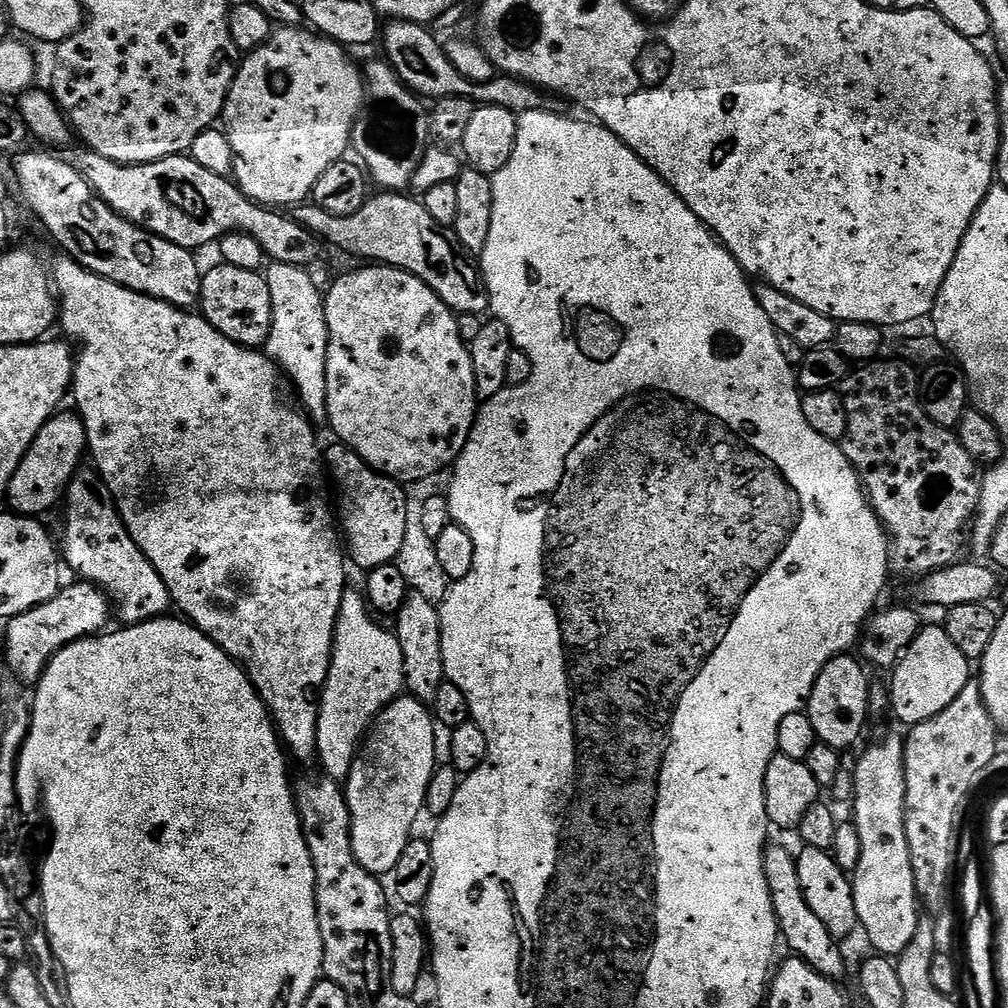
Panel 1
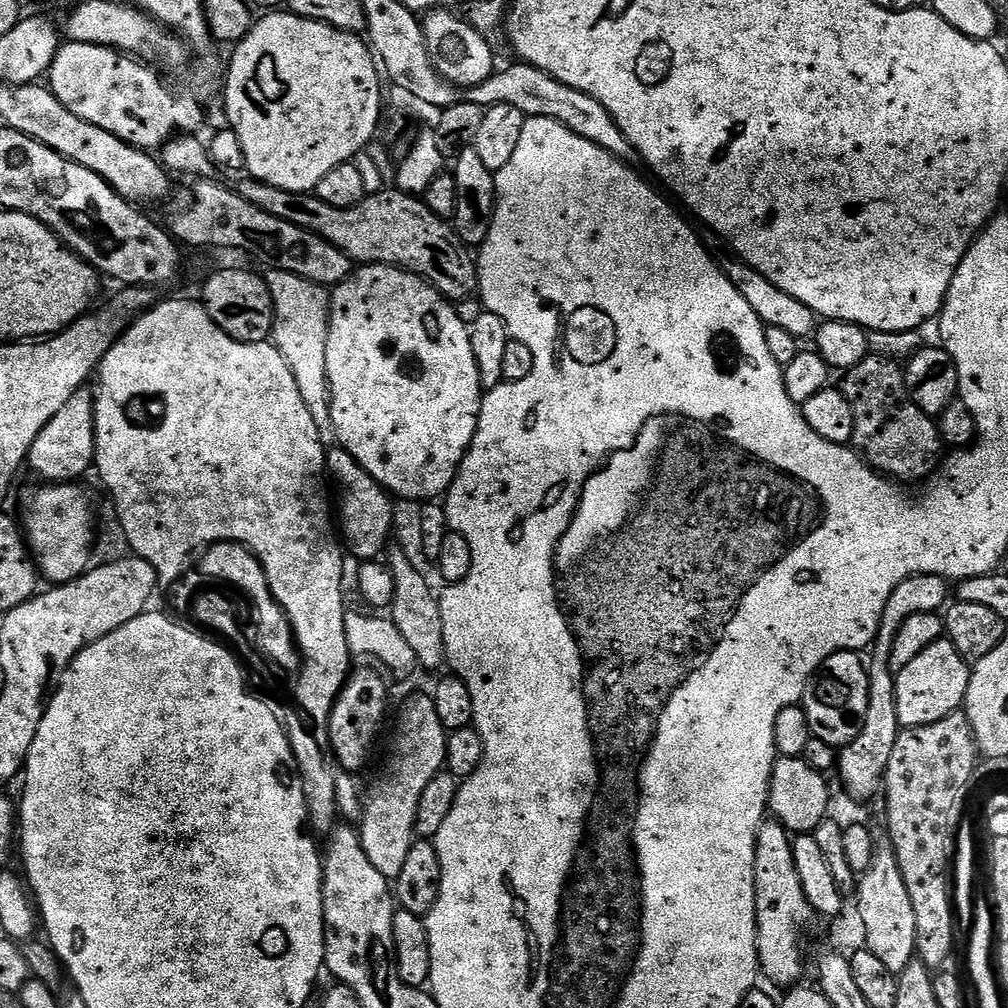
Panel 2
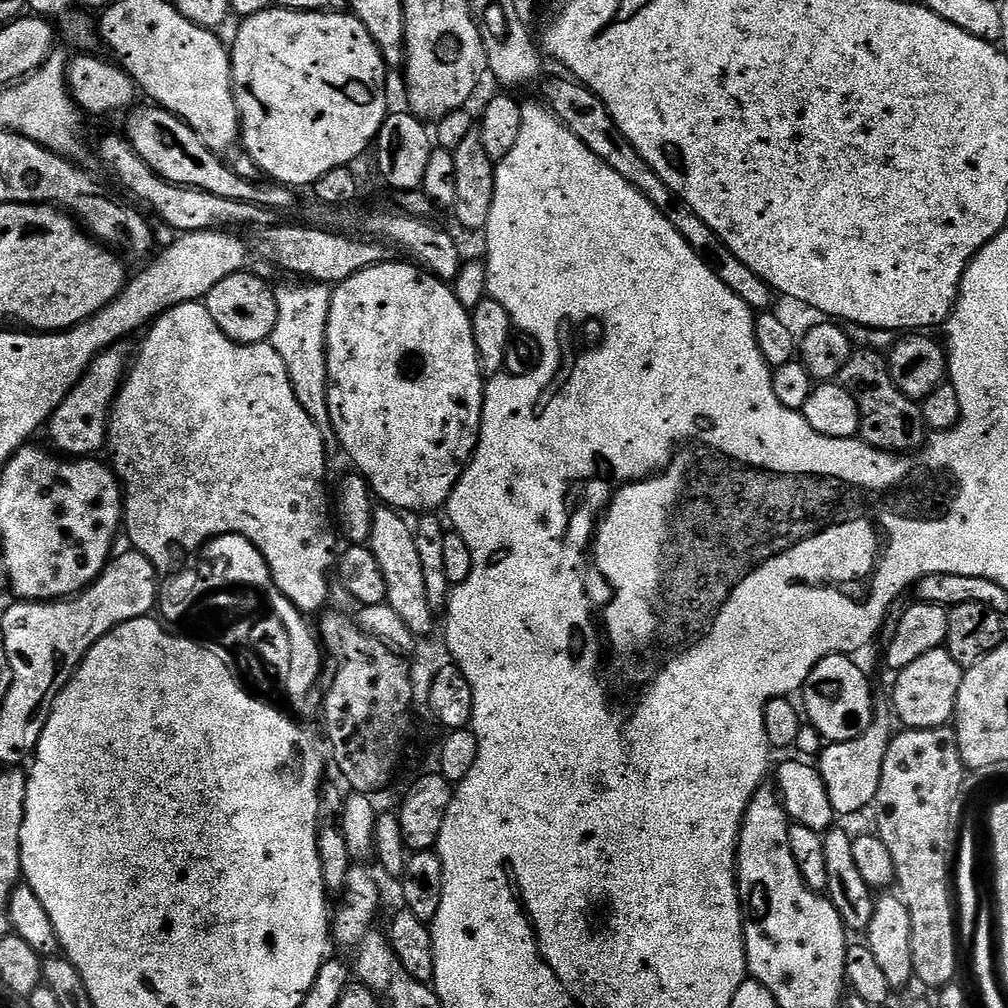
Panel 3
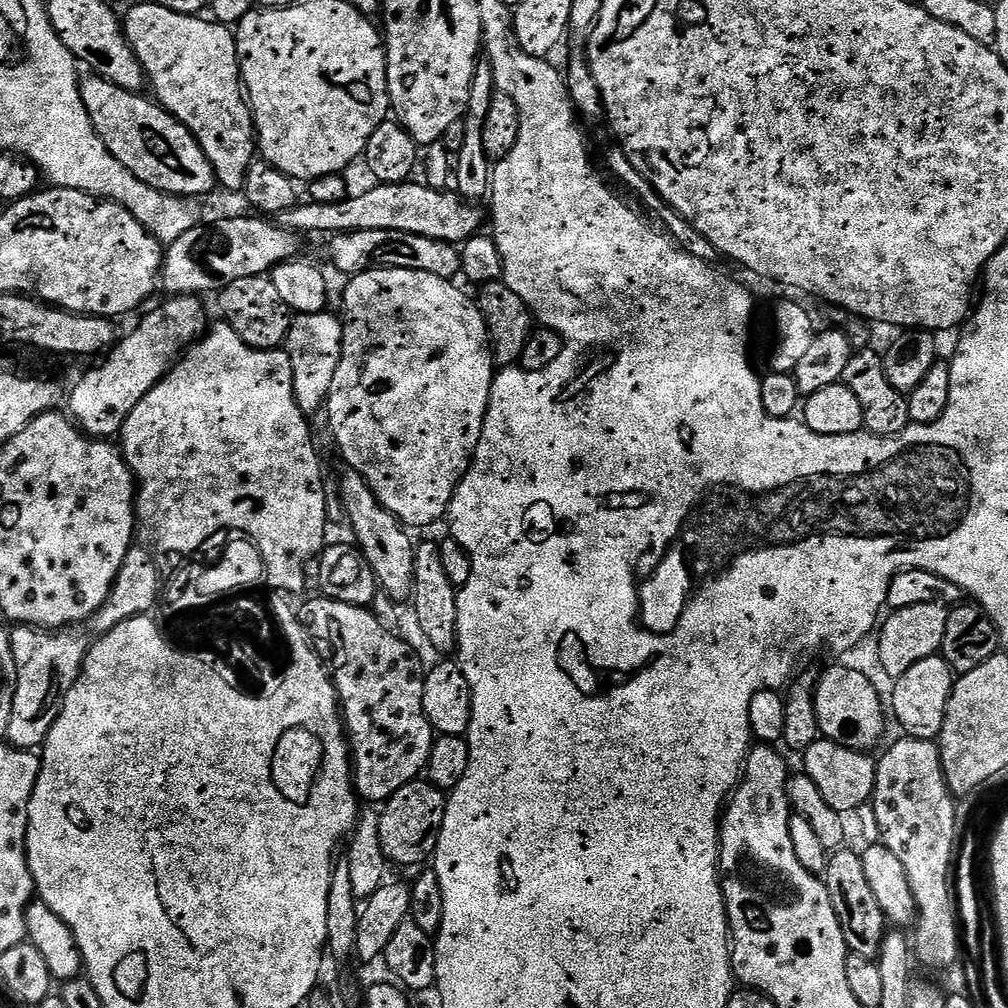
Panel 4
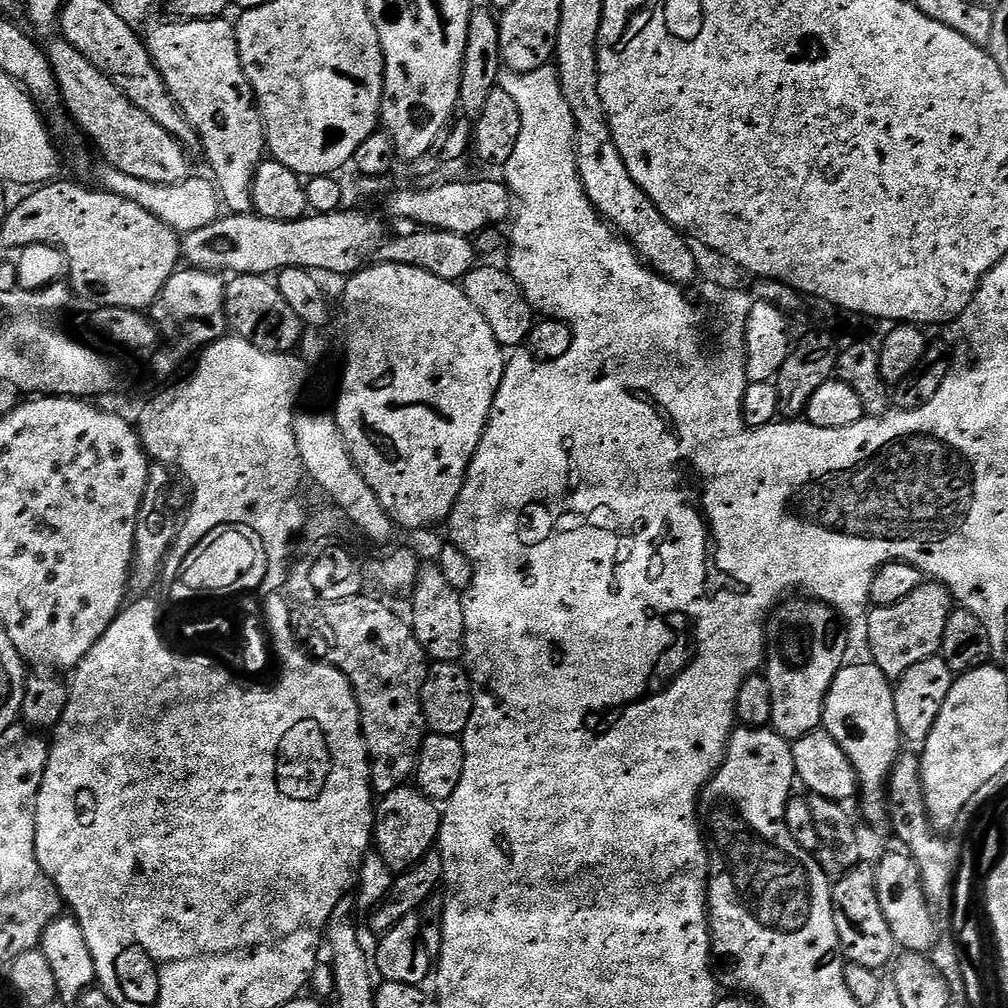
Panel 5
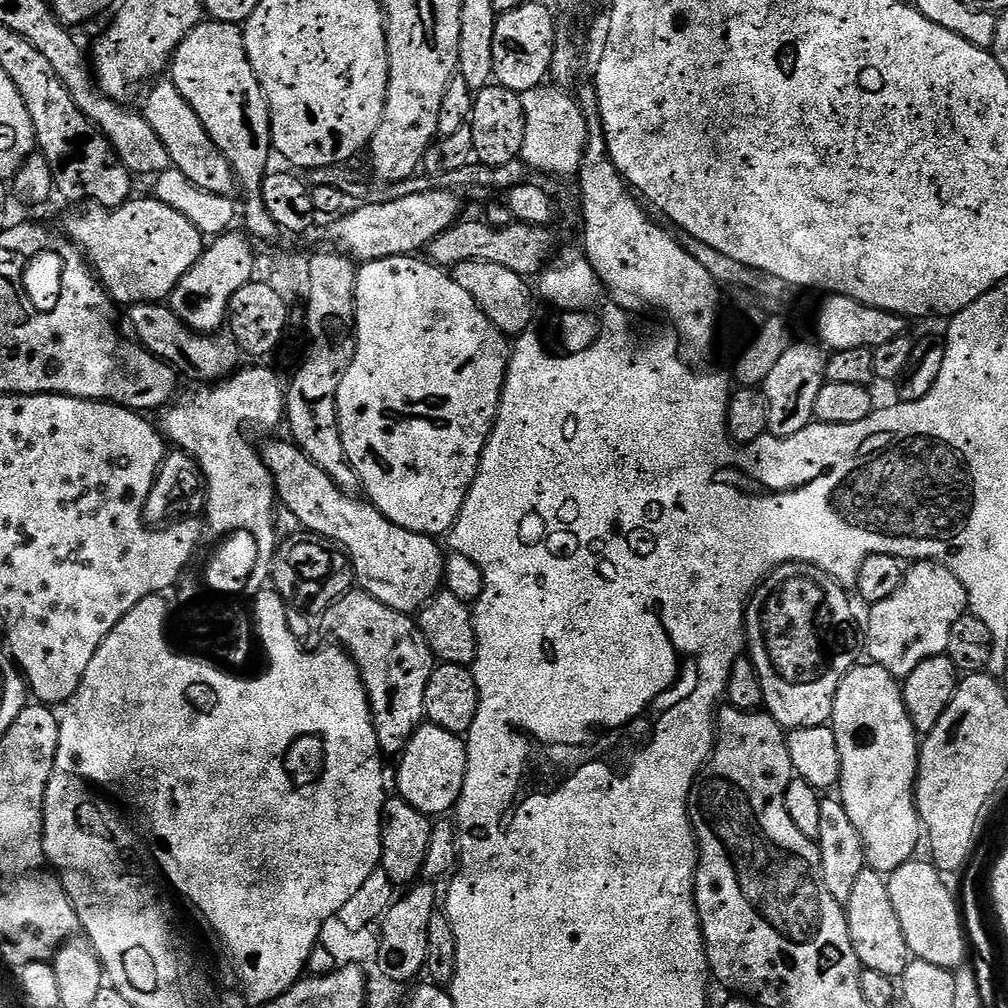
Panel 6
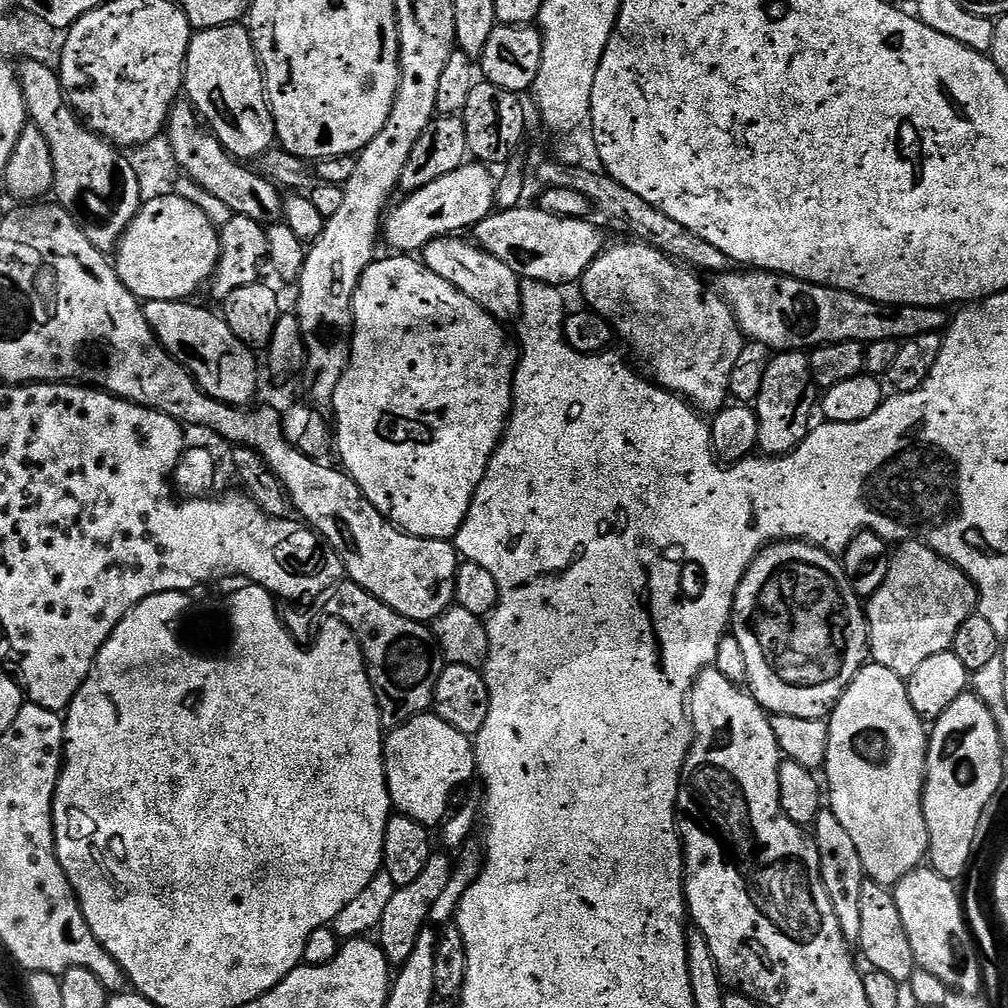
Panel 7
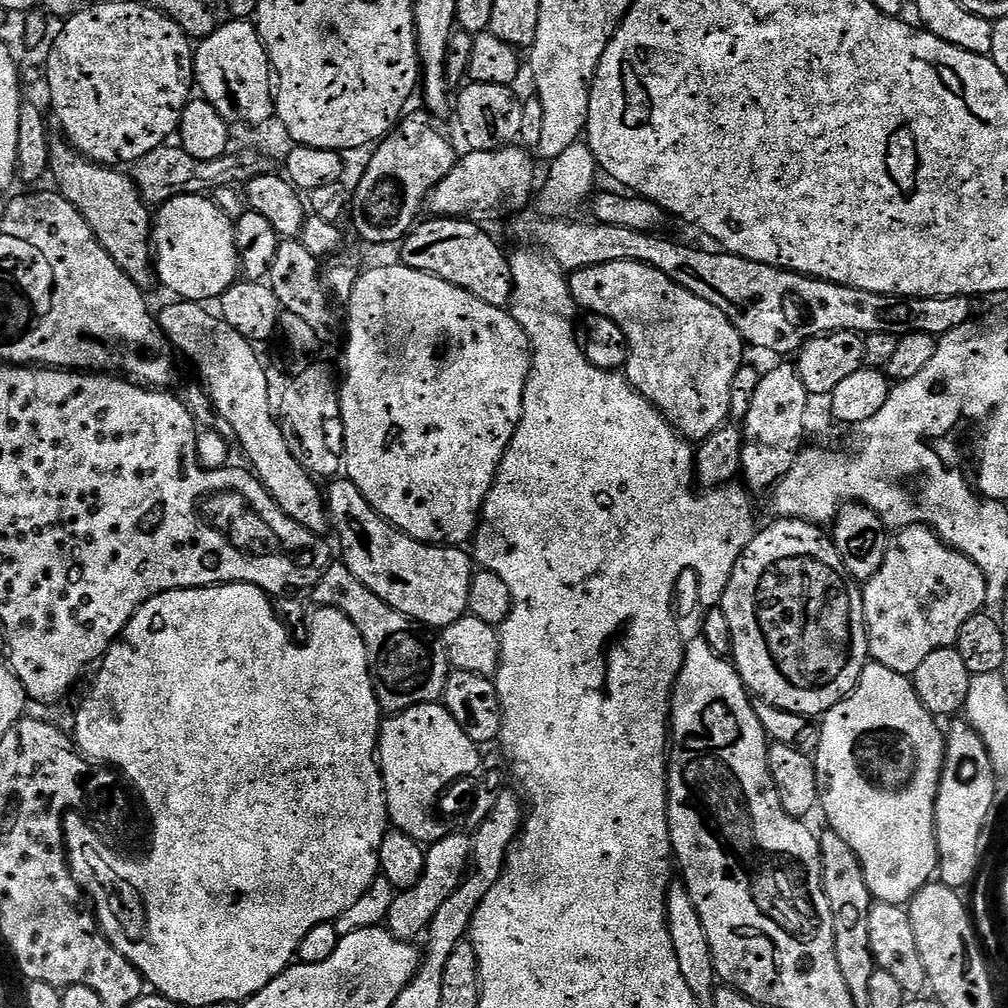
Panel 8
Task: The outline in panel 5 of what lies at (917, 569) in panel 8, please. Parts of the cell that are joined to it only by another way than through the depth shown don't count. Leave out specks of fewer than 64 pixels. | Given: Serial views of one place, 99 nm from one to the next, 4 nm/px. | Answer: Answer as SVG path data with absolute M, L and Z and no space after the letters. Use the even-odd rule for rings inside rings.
M939 582L920 584L918 590L914 590L914 594L902 598L902 602L894 602L894 606L873 607L866 616L866 621L868 620L868 648L872 651L871 663L878 665L889 678L898 678L902 674L906 674L906 670L910 670L910 666L918 666L918 662L937 655L942 646L942 638L946 634L946 622L953 610L952 594Z

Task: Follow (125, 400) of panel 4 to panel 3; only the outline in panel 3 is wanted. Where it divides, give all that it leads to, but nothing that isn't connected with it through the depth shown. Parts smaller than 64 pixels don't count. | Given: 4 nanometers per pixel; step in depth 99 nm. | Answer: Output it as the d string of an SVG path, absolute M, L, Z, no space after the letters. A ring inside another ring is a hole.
M113 346L100 353L88 367L81 378L66 394L66 398L52 412L46 425L46 433L52 439L51 447L64 458L92 458L105 451L108 443L108 421L110 409L116 403L121 384L124 383L126 369L130 364L130 356L119 352Z

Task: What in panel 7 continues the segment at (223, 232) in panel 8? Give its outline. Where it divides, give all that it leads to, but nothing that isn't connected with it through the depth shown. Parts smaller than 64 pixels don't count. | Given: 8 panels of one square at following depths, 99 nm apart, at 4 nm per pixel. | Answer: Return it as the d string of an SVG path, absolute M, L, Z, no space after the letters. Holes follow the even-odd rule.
M175 194L156 198L154 201L146 201L141 203L138 214L130 222L130 226L126 229L123 236L120 237L120 243L114 252L114 267L120 281L126 286L126 290L130 290L130 294L134 294L137 300L147 302L150 300L178 300L181 302L187 301L200 287L207 285L212 277L216 274L216 264L220 261L220 234L217 225L210 222L210 218L202 210L198 210L198 206L194 206L194 202L190 202L186 198Z

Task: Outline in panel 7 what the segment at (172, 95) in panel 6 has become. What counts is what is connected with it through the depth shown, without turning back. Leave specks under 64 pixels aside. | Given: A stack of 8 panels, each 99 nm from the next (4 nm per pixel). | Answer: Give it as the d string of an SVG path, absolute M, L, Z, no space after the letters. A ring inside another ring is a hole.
M181 98L168 114L166 135L173 146L179 171L202 190L215 194L225 206L230 206L234 216L254 218L261 222L276 222L283 217L285 197L265 175L245 166L236 157L225 152L222 142L203 123L202 117L187 99Z

